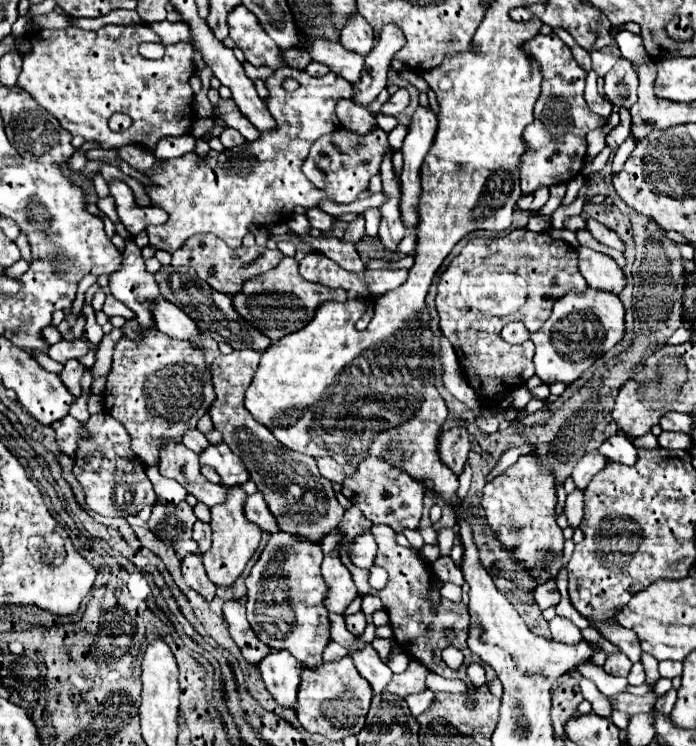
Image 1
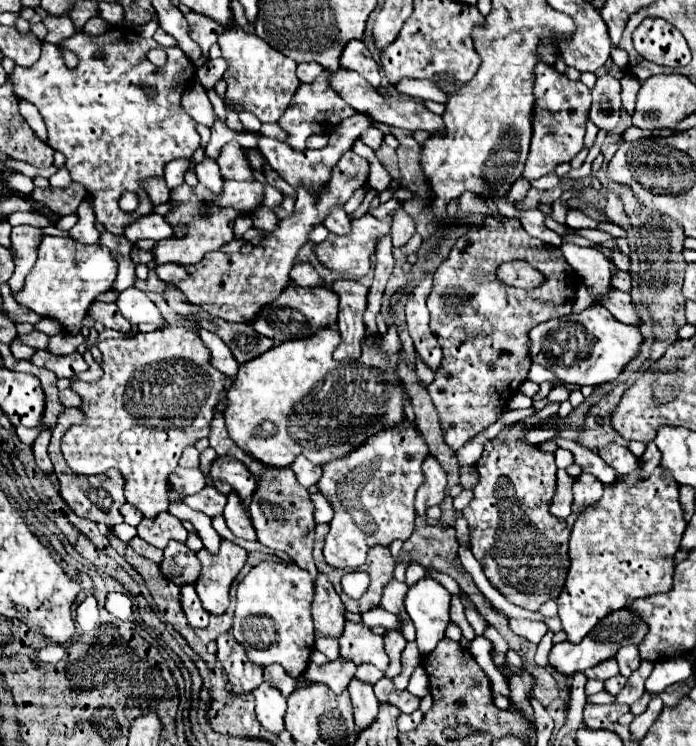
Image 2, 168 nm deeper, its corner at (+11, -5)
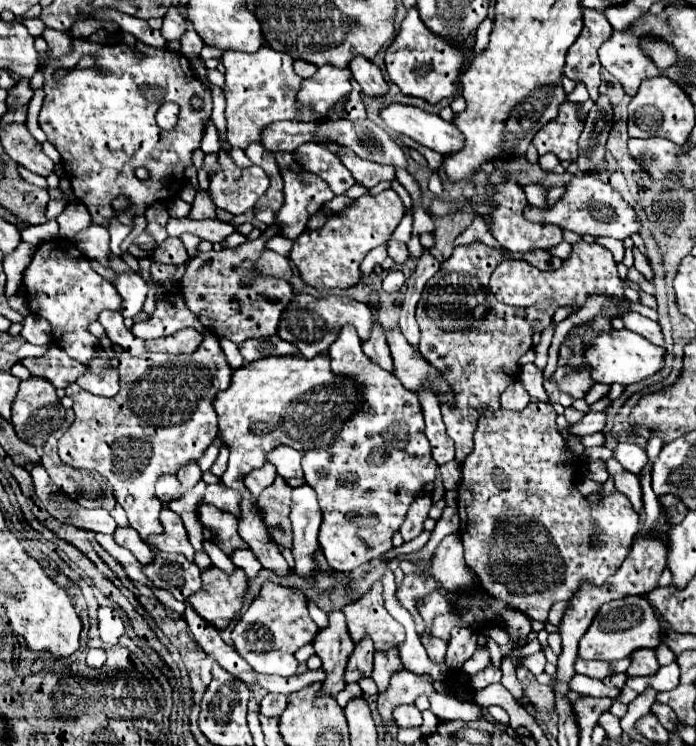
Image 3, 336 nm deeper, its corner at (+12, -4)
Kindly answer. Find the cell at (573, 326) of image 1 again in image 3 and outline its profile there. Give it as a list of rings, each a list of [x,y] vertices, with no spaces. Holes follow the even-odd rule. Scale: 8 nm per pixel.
[[[588,326],[580,328],[580,334],[584,334],[584,338],[588,338],[588,342],[592,344],[586,350],[584,358],[592,366],[592,376],[596,378],[596,382],[634,384],[654,376],[664,368],[664,348],[644,342],[640,334],[632,334],[630,330],[612,330],[608,334],[596,334],[596,338],[592,338],[592,330],[588,330]]]

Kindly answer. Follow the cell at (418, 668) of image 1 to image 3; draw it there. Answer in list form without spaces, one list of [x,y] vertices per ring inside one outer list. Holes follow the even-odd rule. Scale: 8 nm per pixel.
[[[414,704],[410,706],[398,706],[394,712],[394,724],[398,728],[420,728],[422,726],[422,714]]]

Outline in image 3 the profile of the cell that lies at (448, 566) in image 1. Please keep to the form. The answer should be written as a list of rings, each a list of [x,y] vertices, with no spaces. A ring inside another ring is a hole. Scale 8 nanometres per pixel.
[[[452,630],[445,656],[446,665],[452,670],[460,670],[464,662],[476,652],[476,638],[478,634],[472,634],[472,630]]]

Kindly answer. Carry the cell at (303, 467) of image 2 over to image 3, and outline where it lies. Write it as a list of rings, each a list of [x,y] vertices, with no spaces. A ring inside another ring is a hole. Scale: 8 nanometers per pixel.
[[[278,446],[276,450],[272,450],[272,454],[268,452],[266,456],[268,456],[268,462],[276,466],[282,478],[286,480],[302,478],[302,468],[300,468],[302,454],[298,450],[292,450],[290,446]]]

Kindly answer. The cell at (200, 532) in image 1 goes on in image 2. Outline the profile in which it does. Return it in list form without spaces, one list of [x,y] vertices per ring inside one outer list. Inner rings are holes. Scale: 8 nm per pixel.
[[[171,541],[165,549],[165,559],[161,563],[161,571],[175,585],[183,585],[183,583],[197,581],[201,565],[199,565],[197,555],[185,543]]]

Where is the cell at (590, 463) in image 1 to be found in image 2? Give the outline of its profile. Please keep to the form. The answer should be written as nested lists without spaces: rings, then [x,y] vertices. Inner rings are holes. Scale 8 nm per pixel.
[[[559,436],[553,438],[559,447],[569,449],[573,453],[573,459],[575,459],[575,465],[579,465],[583,471],[595,475],[601,483],[613,483],[613,479],[617,479],[617,471],[613,471],[613,467],[609,467],[595,451],[587,449],[587,447],[581,447],[569,439],[564,439]]]

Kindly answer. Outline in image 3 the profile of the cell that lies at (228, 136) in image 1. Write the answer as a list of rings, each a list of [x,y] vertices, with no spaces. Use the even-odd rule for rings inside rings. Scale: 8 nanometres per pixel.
[[[222,150],[218,158],[222,172],[214,174],[210,178],[208,194],[216,208],[228,210],[232,214],[242,214],[250,210],[260,194],[270,184],[268,174],[258,166],[258,168],[238,168],[232,158]]]

